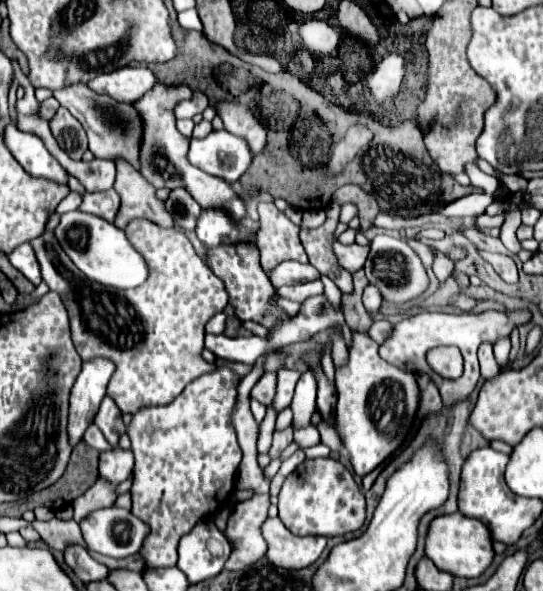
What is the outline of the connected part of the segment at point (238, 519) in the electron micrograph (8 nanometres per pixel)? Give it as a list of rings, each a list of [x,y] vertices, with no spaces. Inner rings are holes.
[[[254,494],[250,500],[238,502],[234,512],[228,516],[224,536],[232,544],[232,554],[224,566],[226,570],[244,570],[252,562],[264,558],[268,546],[260,534],[260,526],[264,518],[268,518],[268,506],[268,494]]]

